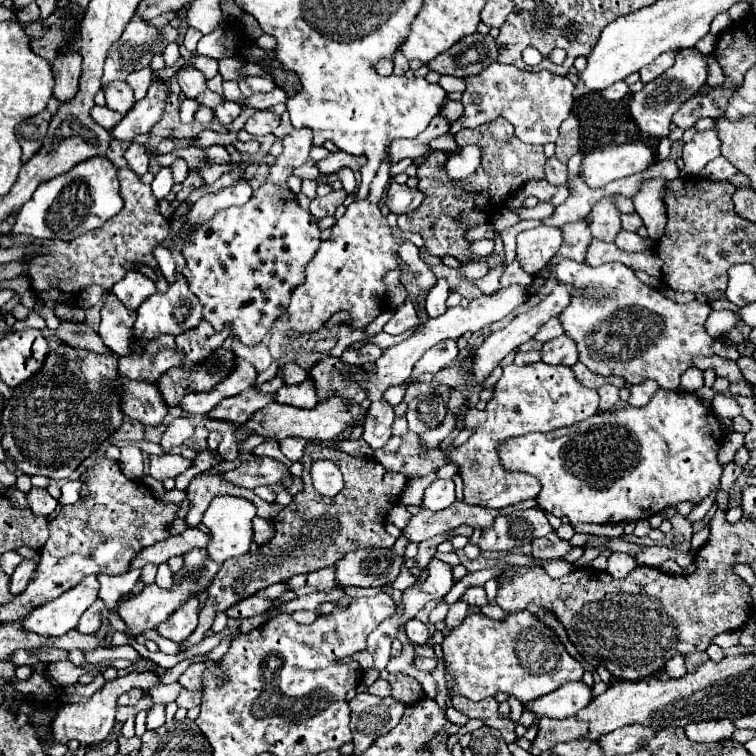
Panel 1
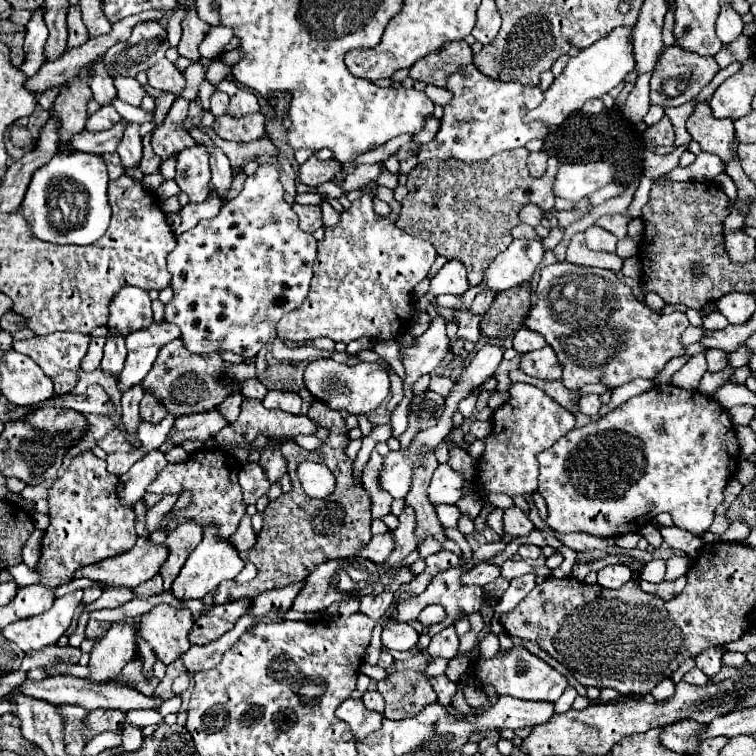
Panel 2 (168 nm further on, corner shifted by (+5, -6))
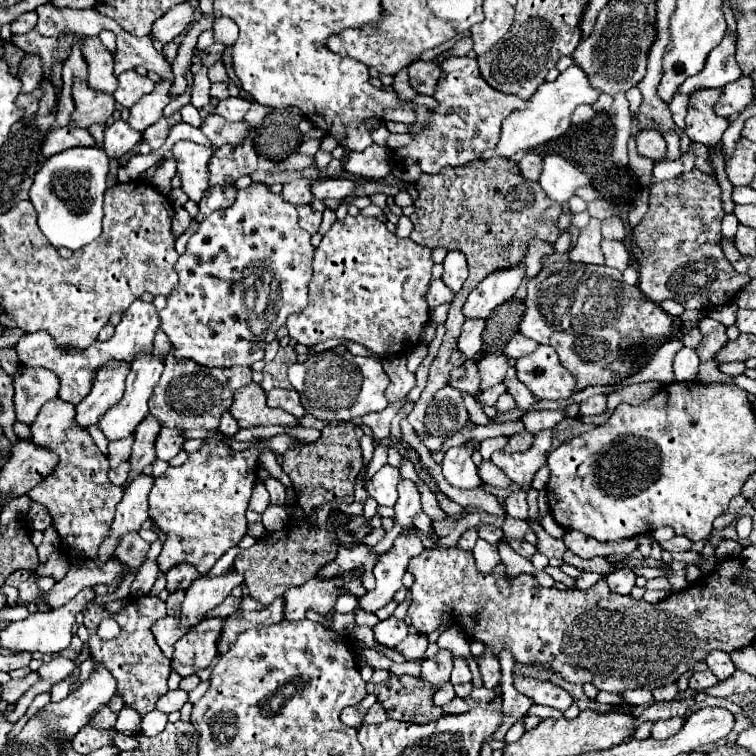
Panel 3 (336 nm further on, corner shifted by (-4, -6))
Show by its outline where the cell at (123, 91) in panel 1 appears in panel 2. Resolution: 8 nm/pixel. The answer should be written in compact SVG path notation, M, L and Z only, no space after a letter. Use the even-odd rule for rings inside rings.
M98 62L94 66L94 76L90 80L90 90L92 90L92 96L94 100L100 104L100 106L106 106L110 104L114 98L116 98L116 88L114 88L114 82L110 78L110 74L106 72L104 64Z

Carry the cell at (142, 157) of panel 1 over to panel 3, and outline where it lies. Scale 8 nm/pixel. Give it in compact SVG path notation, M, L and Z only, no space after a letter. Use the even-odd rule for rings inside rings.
M159 80L151 94L143 96L131 106L129 124L133 130L143 132L147 126L155 124L163 116L163 108L171 102L171 80Z

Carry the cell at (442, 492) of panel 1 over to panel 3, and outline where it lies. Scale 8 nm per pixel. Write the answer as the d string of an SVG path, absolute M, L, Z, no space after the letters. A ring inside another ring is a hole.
M467 442L459 448L449 448L445 452L445 460L443 460L443 476L451 486L457 488L477 488L481 486L481 478L477 474L477 468L471 460L475 446L473 442Z

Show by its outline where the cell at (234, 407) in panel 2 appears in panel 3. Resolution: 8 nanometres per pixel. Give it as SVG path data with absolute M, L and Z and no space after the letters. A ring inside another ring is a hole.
M225 412L223 416L221 416L221 424L219 424L219 432L225 436L225 438L233 438L235 436L235 432L239 430L239 426L237 426L237 422L235 422L235 418L229 414L229 412Z

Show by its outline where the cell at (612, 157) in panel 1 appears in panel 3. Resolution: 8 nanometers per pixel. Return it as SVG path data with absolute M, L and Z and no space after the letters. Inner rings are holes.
M557 154L543 156L541 176L537 182L545 190L545 194L555 202L567 202L581 186L593 186L591 176L583 174L579 168L575 168Z

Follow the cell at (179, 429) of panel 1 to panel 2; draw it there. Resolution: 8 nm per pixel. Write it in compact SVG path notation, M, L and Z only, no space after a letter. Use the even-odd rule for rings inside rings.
M158 450L144 454L124 476L120 476L122 484L118 482L118 496L124 506L134 506L144 494L146 486L154 480L154 476L166 466L166 456Z

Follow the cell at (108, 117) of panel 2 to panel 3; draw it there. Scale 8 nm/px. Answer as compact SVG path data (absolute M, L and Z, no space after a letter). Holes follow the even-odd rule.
M117 120L111 126L105 128L105 142L103 150L107 152L109 160L119 160L127 152L133 150L133 146L141 140L141 134L135 132L127 122Z

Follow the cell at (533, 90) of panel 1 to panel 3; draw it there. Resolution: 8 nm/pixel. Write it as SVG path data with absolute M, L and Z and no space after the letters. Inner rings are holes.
M449 56L439 64L439 68L441 78L433 92L437 106L431 110L431 118L421 132L411 132L413 140L407 146L391 152L397 166L419 164L421 172L425 174L435 174L445 166L465 166L467 162L477 160L483 150L497 146L503 118L517 108L525 108L525 100L519 96L489 88L477 70L475 58Z

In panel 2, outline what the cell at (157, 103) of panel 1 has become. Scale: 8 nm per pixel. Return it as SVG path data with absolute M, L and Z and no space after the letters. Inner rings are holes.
M120 120L110 130L102 130L102 132L84 130L82 134L74 136L74 140L70 140L70 148L72 150L80 150L80 152L90 152L90 154L116 152L118 144L122 140L122 132L126 130L126 124L128 124L126 120Z

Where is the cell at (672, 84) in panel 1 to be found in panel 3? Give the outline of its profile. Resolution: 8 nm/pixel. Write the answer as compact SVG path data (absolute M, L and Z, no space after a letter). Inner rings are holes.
M725 32L723 40L709 52L705 68L685 80L681 86L681 94L693 94L699 88L723 88L741 78L741 68L735 62L735 38Z

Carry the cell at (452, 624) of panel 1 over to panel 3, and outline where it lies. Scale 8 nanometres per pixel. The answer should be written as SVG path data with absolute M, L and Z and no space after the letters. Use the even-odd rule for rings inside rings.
M445 650L437 652L435 658L423 660L421 664L421 674L419 678L433 690L437 692L445 682L449 682L449 674L453 670L453 656Z

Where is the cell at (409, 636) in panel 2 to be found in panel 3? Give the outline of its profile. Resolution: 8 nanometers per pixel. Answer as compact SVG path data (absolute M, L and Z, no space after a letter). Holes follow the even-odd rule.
M389 616L387 620L377 622L371 630L373 630L375 642L387 648L395 648L405 636L409 636L409 626L395 616Z

